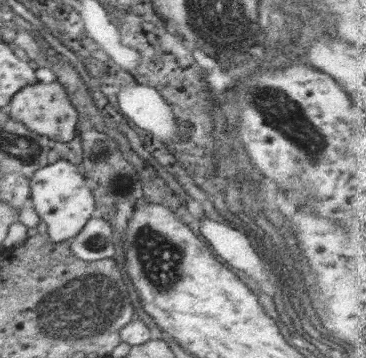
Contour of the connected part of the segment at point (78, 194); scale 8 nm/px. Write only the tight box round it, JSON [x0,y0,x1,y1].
[30,160,96,243]

